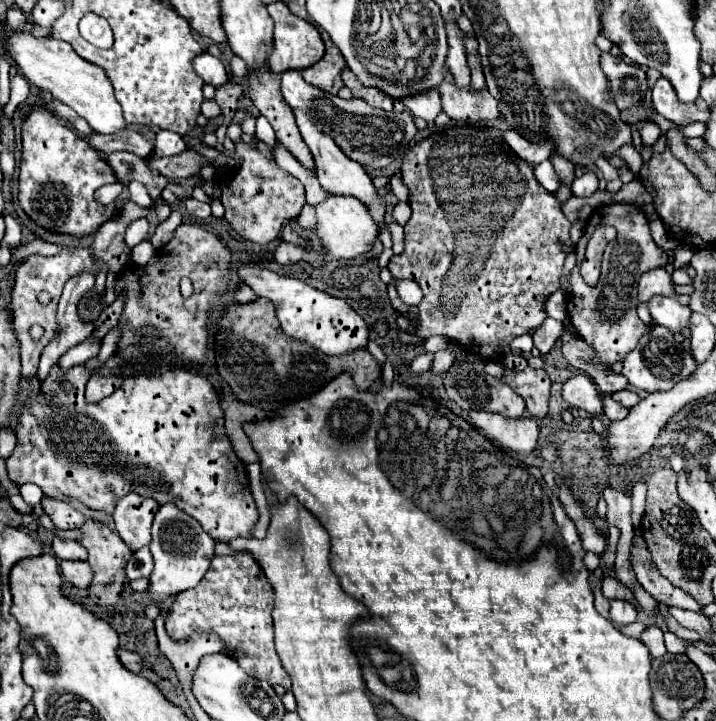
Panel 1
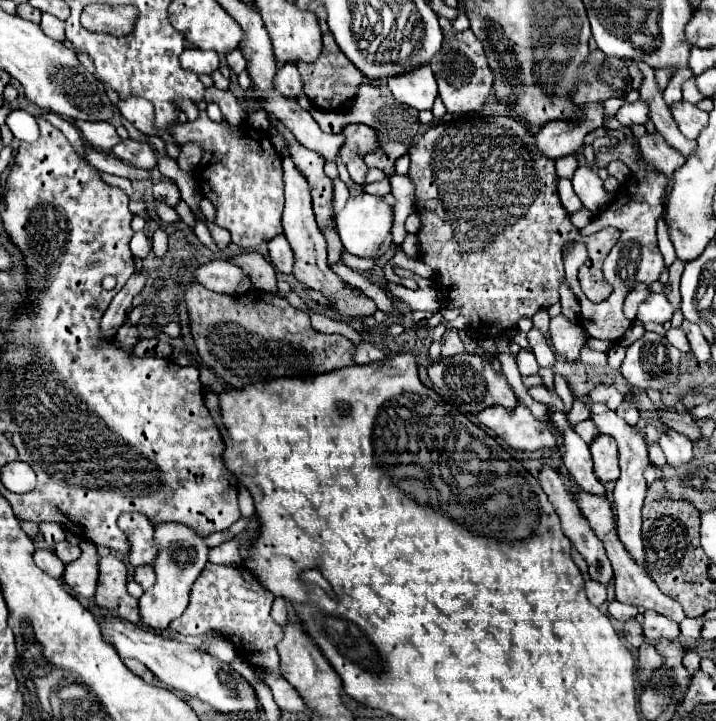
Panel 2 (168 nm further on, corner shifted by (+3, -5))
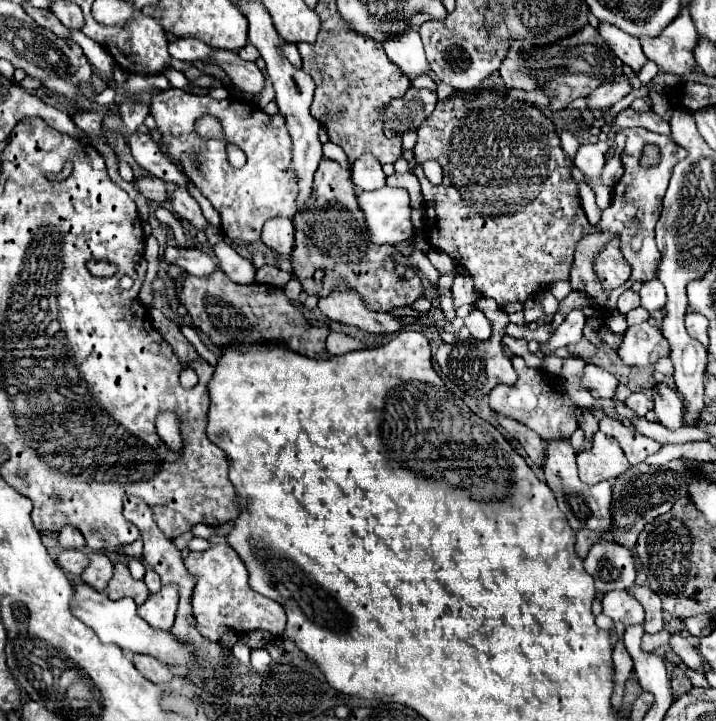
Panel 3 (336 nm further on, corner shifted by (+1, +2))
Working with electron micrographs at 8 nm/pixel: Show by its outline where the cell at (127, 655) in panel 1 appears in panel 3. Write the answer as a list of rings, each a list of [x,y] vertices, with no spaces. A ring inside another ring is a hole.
[[[133,655],[133,665],[153,683],[157,685],[165,685],[173,679],[173,671],[167,669],[163,663],[159,663],[155,657],[151,655]]]

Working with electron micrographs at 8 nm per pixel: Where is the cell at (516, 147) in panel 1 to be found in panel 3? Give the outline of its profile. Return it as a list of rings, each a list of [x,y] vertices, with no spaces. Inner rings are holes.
[[[621,77],[621,81],[603,83],[601,87],[597,87],[591,95],[585,97],[585,103],[587,103],[589,111],[603,111],[603,109],[615,105],[627,93],[631,93],[631,85],[629,85],[627,77]]]

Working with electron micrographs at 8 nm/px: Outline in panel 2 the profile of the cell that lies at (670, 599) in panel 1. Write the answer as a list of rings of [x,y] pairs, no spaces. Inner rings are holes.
[[[591,404],[591,412],[593,412],[591,420],[597,424],[597,428],[603,434],[613,436],[619,444],[621,478],[615,482],[615,488],[613,488],[613,502],[615,502],[615,510],[617,510],[617,532],[619,532],[621,542],[625,544],[625,548],[633,556],[633,560],[639,566],[645,566],[645,550],[643,550],[643,542],[641,542],[641,508],[643,508],[643,500],[645,500],[645,492],[647,492],[647,482],[643,478],[643,470],[649,464],[647,444],[643,440],[643,434],[635,426],[629,426],[613,410],[609,410],[601,404]]]

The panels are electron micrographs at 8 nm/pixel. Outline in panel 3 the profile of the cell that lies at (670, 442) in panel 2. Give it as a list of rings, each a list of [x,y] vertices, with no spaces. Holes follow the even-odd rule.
[[[659,383],[655,387],[653,399],[655,399],[653,411],[655,411],[655,415],[657,415],[657,419],[663,427],[667,427],[671,431],[677,431],[677,429],[685,427],[685,423],[683,423],[685,407],[683,407],[683,401],[679,399],[679,395],[673,389]]]

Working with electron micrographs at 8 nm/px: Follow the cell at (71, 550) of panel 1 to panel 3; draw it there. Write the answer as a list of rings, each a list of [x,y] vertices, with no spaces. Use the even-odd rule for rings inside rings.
[[[63,527],[59,531],[59,545],[65,549],[83,549],[85,547],[85,539],[83,535],[75,529],[75,527]]]

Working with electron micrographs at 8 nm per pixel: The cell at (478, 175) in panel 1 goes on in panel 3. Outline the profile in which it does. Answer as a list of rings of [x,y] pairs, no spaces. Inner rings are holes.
[[[475,93],[475,95],[453,95],[447,97],[445,101],[437,101],[437,107],[433,111],[433,115],[427,117],[427,121],[419,127],[417,131],[417,145],[413,149],[415,153],[415,169],[413,173],[417,175],[421,189],[423,189],[423,197],[425,197],[425,215],[429,215],[425,231],[427,231],[427,239],[429,245],[445,255],[449,255],[455,263],[459,263],[473,279],[475,289],[483,295],[483,297],[491,297],[497,301],[499,307],[505,307],[509,303],[515,301],[527,301],[529,297],[533,297],[537,291],[545,289],[547,285],[551,285],[551,293],[557,301],[565,299],[571,293],[571,287],[567,283],[569,273],[571,273],[571,263],[573,263],[573,251],[575,251],[575,243],[579,243],[579,239],[583,237],[583,223],[577,221],[561,221],[561,217],[567,217],[567,195],[579,195],[577,193],[577,183],[571,179],[571,161],[567,161],[565,151],[561,149],[559,137],[555,133],[553,123],[533,105],[515,101],[503,93]],[[425,161],[439,161],[443,167],[443,183],[441,185],[433,185],[425,175],[423,175],[423,163]]]

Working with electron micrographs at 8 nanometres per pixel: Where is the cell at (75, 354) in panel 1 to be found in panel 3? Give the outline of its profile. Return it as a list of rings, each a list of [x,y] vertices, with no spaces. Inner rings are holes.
[[[169,246],[165,249],[165,263],[177,265],[181,269],[187,269],[187,273],[197,275],[197,277],[207,277],[215,273],[217,265],[215,261],[198,248],[182,248],[179,246]]]

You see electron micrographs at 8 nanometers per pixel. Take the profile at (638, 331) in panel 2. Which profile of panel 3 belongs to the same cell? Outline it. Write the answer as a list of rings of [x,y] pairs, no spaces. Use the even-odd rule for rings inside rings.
[[[601,327],[599,329],[599,335],[603,335],[603,339],[605,339],[605,343],[611,347],[611,349],[619,349],[621,347],[621,343],[623,343],[623,333],[611,333],[611,331],[607,331],[607,327]]]

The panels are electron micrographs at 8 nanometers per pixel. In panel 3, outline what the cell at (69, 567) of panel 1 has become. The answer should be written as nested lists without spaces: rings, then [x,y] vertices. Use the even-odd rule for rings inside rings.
[[[87,551],[87,555],[89,555],[89,567],[79,575],[79,579],[89,587],[93,587],[95,591],[103,591],[113,575],[113,563],[105,553]]]

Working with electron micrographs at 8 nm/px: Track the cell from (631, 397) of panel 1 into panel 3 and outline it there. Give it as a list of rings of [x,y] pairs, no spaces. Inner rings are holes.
[[[585,365],[585,369],[583,369],[583,385],[591,391],[593,397],[613,399],[619,381],[617,381],[615,375],[611,375],[609,371],[605,371],[605,369],[597,367],[597,365]]]

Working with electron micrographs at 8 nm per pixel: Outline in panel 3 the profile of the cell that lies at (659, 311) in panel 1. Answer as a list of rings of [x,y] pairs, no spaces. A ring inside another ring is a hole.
[[[659,279],[643,283],[639,295],[641,295],[641,307],[647,309],[649,313],[663,309],[663,303],[667,301],[667,295],[663,291],[663,283],[659,283]]]

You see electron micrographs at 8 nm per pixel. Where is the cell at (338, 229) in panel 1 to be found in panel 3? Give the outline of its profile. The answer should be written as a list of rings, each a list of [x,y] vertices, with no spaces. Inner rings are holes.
[[[381,187],[357,195],[359,209],[365,215],[369,239],[377,245],[397,245],[413,235],[409,221],[409,195],[405,189]]]

